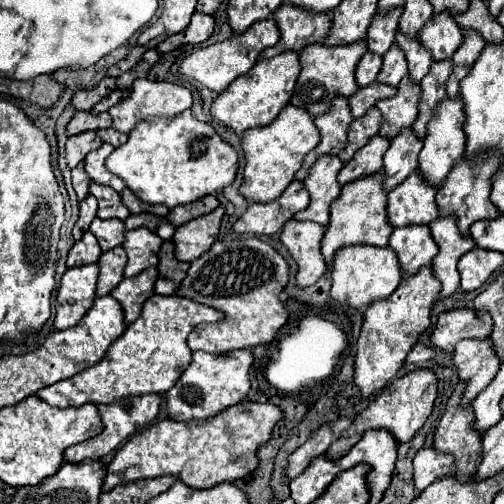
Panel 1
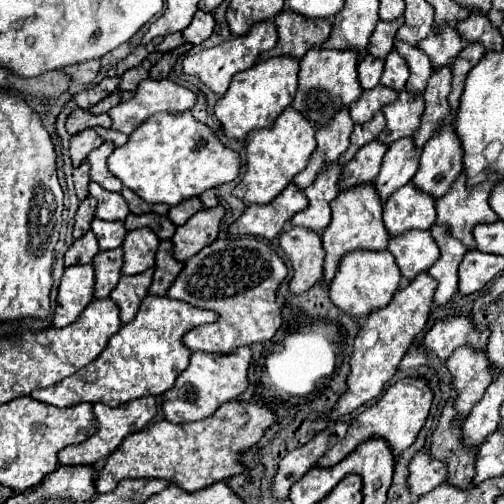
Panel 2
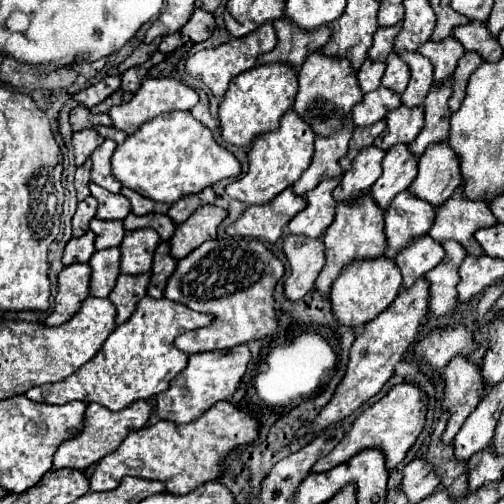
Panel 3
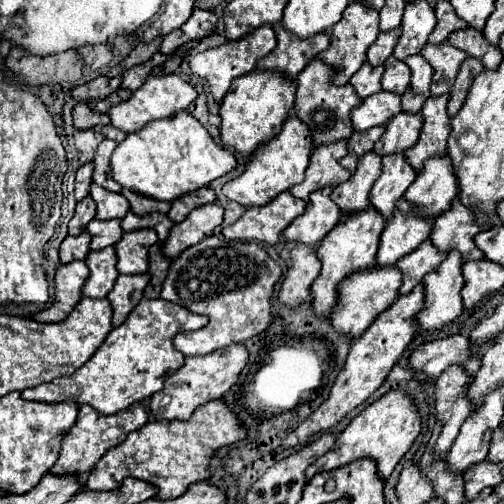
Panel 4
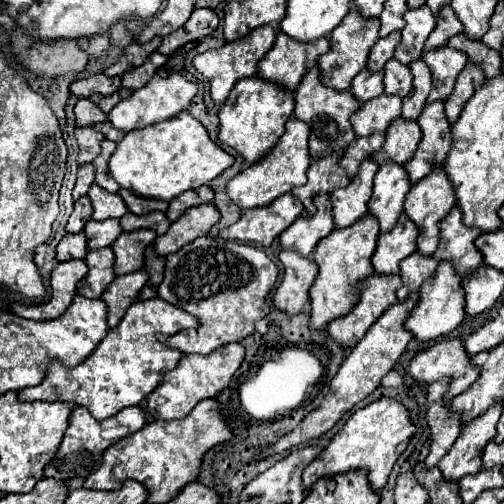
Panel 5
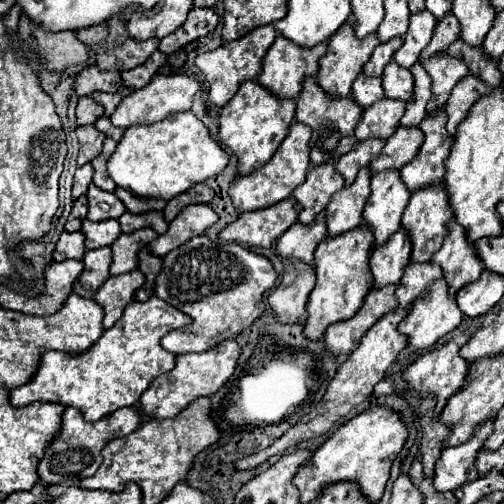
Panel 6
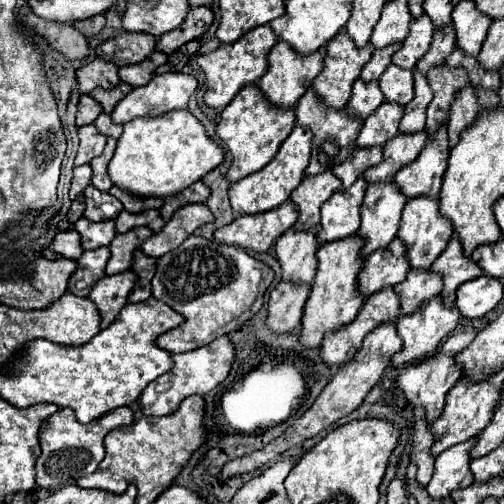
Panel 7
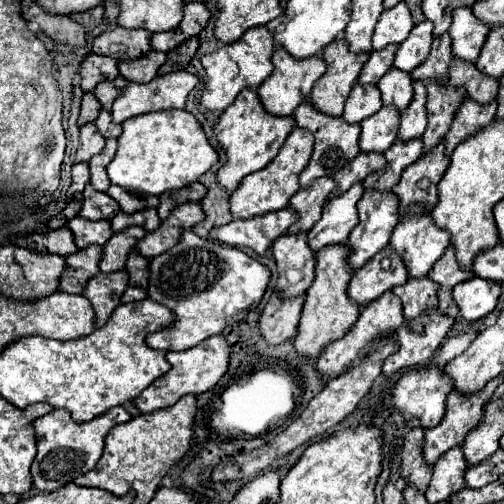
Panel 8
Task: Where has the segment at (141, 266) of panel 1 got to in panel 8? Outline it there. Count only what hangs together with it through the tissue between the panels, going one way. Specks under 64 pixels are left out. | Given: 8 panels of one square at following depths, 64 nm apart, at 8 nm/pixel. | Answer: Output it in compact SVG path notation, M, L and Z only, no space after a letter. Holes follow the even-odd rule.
M132 226L132 228L126 228L122 232L116 232L110 238L110 242L104 244L104 258L100 262L100 270L104 274L124 270L124 262L128 260L128 252L132 252L132 248L144 236L146 236L144 228L138 228L138 226Z

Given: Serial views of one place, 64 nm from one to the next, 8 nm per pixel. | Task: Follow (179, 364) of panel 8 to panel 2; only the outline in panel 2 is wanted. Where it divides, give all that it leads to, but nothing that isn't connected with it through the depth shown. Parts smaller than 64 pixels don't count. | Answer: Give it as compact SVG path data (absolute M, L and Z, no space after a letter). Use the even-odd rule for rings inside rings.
M248 346L236 348L230 354L208 354L192 352L190 366L176 378L172 390L164 394L164 416L174 424L194 422L212 416L222 404L236 400L248 388L248 368L252 360L252 350Z

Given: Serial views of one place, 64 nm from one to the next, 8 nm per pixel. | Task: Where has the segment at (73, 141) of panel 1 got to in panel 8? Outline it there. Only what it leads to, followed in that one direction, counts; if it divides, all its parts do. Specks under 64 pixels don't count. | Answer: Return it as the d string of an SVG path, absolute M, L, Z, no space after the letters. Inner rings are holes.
M84 124L80 128L80 148L76 152L76 162L88 162L92 156L100 154L104 148L104 136L100 136L94 124Z

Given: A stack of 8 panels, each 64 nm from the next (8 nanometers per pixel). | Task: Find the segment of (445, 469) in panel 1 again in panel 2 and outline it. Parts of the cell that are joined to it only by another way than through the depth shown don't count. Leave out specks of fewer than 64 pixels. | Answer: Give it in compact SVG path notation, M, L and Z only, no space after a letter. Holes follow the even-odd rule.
M418 452L410 462L410 476L408 476L414 500L442 482L446 482L446 464L442 460L432 458L428 452Z

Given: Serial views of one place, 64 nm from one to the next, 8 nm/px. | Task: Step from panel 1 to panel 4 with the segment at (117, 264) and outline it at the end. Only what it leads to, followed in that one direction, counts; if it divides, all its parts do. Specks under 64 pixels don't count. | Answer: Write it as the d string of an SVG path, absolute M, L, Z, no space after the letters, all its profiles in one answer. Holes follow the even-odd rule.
M108 246L98 252L90 252L86 258L86 264L90 268L90 276L82 288L84 296L106 298L106 294L112 290L112 286L118 278L114 246Z

